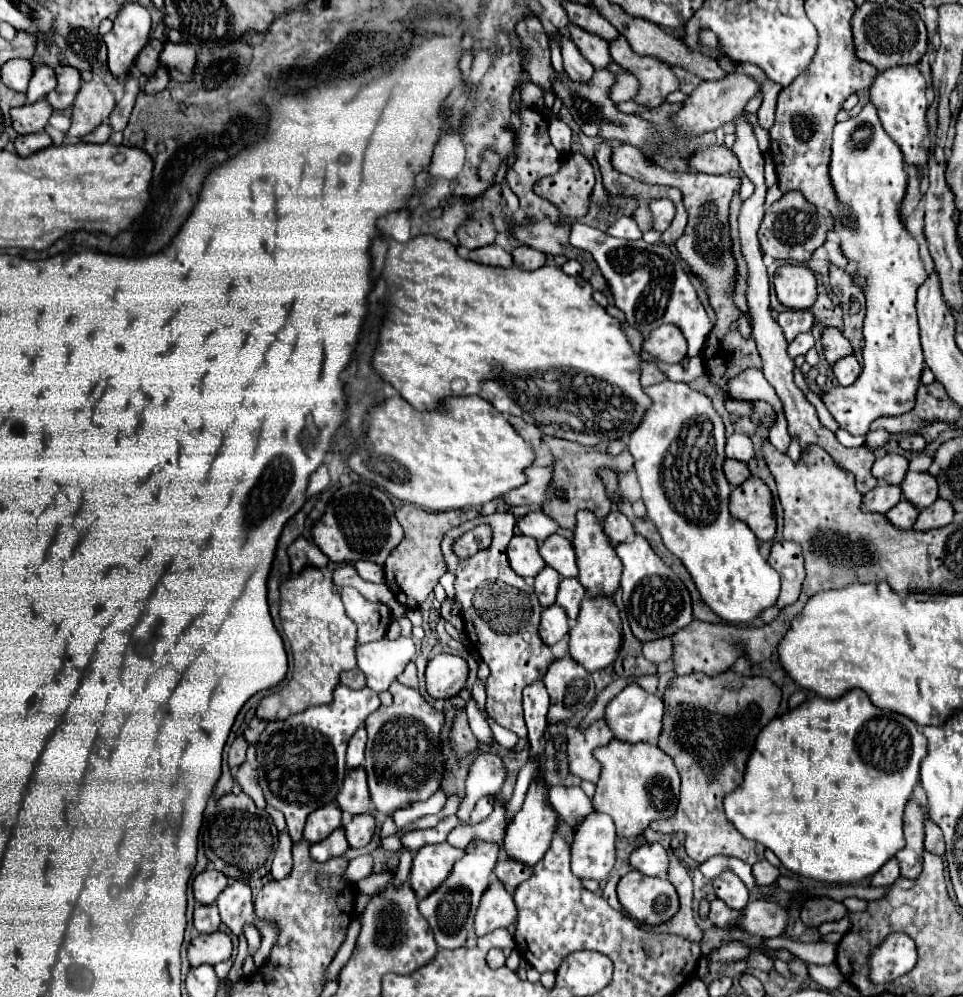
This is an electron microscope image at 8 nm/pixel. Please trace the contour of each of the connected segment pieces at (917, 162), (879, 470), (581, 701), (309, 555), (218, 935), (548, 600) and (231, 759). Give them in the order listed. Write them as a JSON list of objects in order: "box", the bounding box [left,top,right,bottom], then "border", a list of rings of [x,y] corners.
[{"box":[870,67,928,179],"border":[[[892,67],[874,79],[870,87],[870,101],[878,109],[878,117],[882,121],[884,131],[902,145],[904,161],[906,165],[914,165],[920,173],[920,179],[924,179],[926,163],[928,163],[928,151],[924,147],[924,139],[928,137],[928,121],[926,121],[926,81],[920,75],[916,67]]]},{"box":[872,453,908,485],"border":[[[896,453],[878,457],[876,463],[872,465],[872,475],[878,481],[886,481],[888,485],[900,485],[904,481],[906,471],[908,471],[908,461]]]},{"box":[544,657,594,725],"border":[[[572,657],[554,661],[544,677],[550,695],[548,723],[558,725],[572,719],[594,701],[594,679]]]},{"box":[288,537,328,575],"border":[[[298,537],[290,547],[288,547],[288,555],[290,555],[290,565],[292,565],[292,573],[298,575],[302,569],[306,567],[326,567],[328,565],[328,557],[308,539]]]},{"box":[188,931,232,967],"border":[[[216,931],[216,933],[210,933],[210,935],[198,935],[190,941],[188,945],[188,961],[192,967],[198,967],[198,965],[216,965],[216,963],[222,963],[222,961],[228,961],[232,955],[232,941],[226,933],[222,931]]]},{"box":[534,567,560,607],"border":[[[544,567],[536,575],[536,579],[534,579],[534,591],[536,591],[542,607],[550,607],[556,601],[558,583],[560,583],[560,575],[554,569],[550,569],[550,567]]]},{"box":[228,737,248,769],"border":[[[238,737],[232,747],[230,747],[230,753],[228,753],[228,763],[230,763],[230,769],[238,769],[240,763],[244,763],[246,759],[246,749],[248,749],[248,743],[244,737]]]}]

